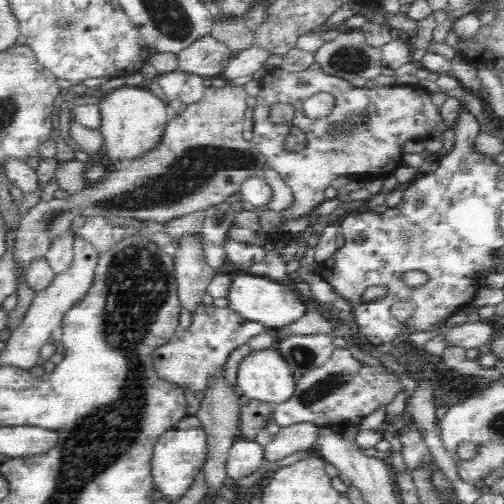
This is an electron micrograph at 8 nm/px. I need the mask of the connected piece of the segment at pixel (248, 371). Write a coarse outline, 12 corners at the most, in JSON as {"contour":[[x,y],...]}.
{"contour":[[253,350],[240,362],[236,387],[276,405],[296,379],[279,351]]}

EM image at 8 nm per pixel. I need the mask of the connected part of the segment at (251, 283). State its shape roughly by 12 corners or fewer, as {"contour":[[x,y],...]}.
{"contour":[[253,272],[232,278],[228,307],[275,330],[311,307]]}

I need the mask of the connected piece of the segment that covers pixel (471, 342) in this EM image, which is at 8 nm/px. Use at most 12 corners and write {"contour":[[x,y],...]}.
{"contour":[[479,320],[456,325],[448,345],[484,350],[494,338],[492,324]]}

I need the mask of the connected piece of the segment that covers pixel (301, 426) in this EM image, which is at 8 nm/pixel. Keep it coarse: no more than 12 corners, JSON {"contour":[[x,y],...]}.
{"contour":[[311,422],[282,428],[265,447],[264,463],[280,462],[319,442]]}

